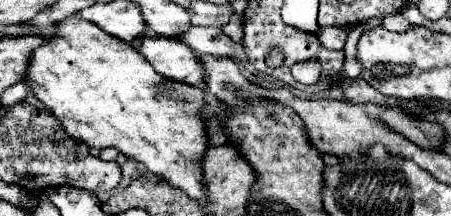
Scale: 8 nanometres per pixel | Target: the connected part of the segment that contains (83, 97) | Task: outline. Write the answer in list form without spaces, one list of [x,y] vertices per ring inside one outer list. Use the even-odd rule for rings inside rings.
[[[75,16],[55,22],[55,30],[47,36],[47,42],[33,50],[25,84],[31,88],[33,96],[61,122],[63,130],[71,138],[83,140],[89,148],[117,148],[127,158],[145,164],[157,178],[169,180],[169,184],[181,188],[189,198],[205,200],[207,192],[201,176],[201,158],[207,150],[207,136],[199,118],[199,108],[205,104],[205,92],[201,88],[177,84],[157,76],[153,66],[149,66],[149,62],[145,62],[131,44],[117,40],[95,24],[89,24],[89,20]]]

